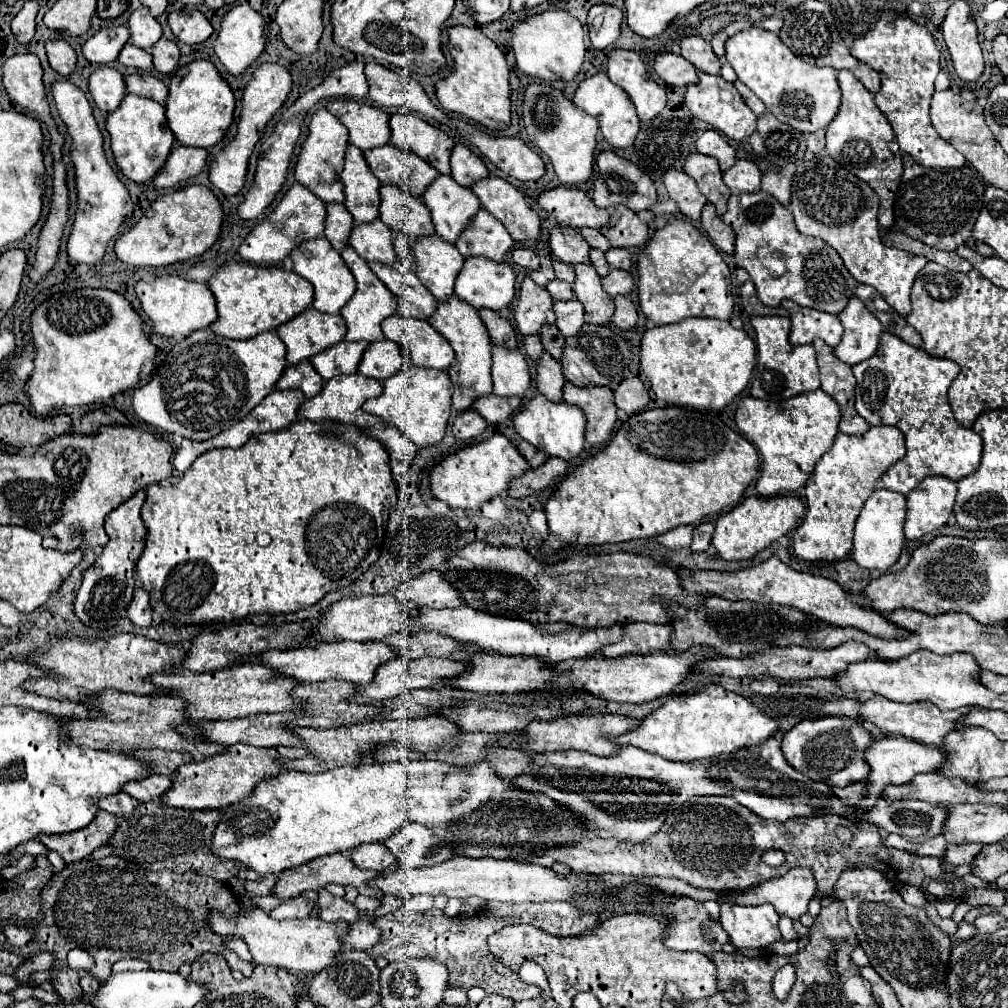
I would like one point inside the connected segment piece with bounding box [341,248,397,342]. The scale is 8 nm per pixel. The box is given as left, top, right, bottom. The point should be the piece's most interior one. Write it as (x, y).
(372, 303)

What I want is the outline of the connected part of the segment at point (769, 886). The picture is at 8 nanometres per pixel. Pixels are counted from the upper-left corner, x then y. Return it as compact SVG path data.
M793 868L789 870L785 876L779 878L771 878L765 882L759 882L757 886L751 886L747 890L735 890L735 892L727 892L725 896L719 896L717 902L719 904L739 904L739 906L759 906L759 904L773 904L779 916L789 916L791 920L799 920L805 912L807 912L807 904L813 898L813 890L815 890L815 878L813 872L809 868Z

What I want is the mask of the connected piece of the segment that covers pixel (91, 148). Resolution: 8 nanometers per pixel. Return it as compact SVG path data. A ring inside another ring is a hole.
M57 80L53 84L53 100L59 110L61 120L67 124L67 130L73 138L71 158L77 174L77 214L71 236L67 240L67 254L83 264L97 264L105 258L109 242L121 232L127 216L133 216L135 204L129 196L129 190L119 180L111 164L107 162L103 150L103 134L93 118L93 108L87 96L69 80Z

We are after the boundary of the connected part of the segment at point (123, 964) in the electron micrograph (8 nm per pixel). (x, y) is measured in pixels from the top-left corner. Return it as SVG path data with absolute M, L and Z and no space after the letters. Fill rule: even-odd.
M139 958L125 959L120 960L113 965L112 974L126 970L142 971L147 970L149 968L150 968L149 963L145 962L144 960L139 960Z

